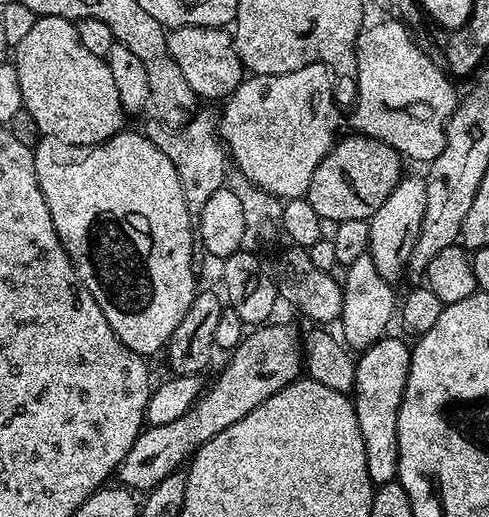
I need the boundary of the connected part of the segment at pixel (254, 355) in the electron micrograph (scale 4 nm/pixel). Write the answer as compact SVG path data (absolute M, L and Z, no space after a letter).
M264 324L252 329L244 337L243 343L230 351L228 358L231 359L224 366L219 379L212 386L210 383L199 401L185 412L185 416L177 416L173 424L148 425L139 433L137 440L133 440L133 448L125 452L125 460L121 460L117 471L117 478L123 481L120 483L126 489L132 492L152 490L161 484L161 480L165 480L165 476L176 473L196 450L213 440L217 432L225 432L229 424L237 424L241 416L249 416L253 408L300 377L304 369L301 334L291 326L271 325Z

